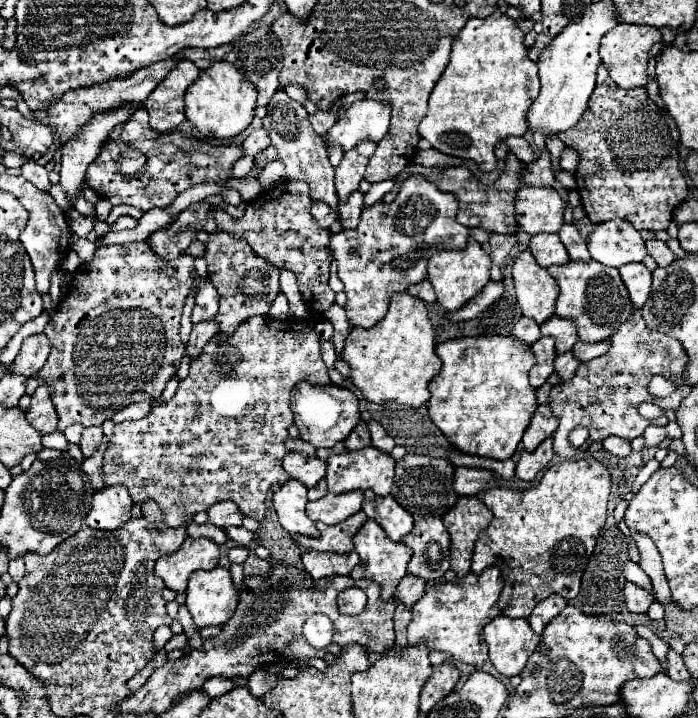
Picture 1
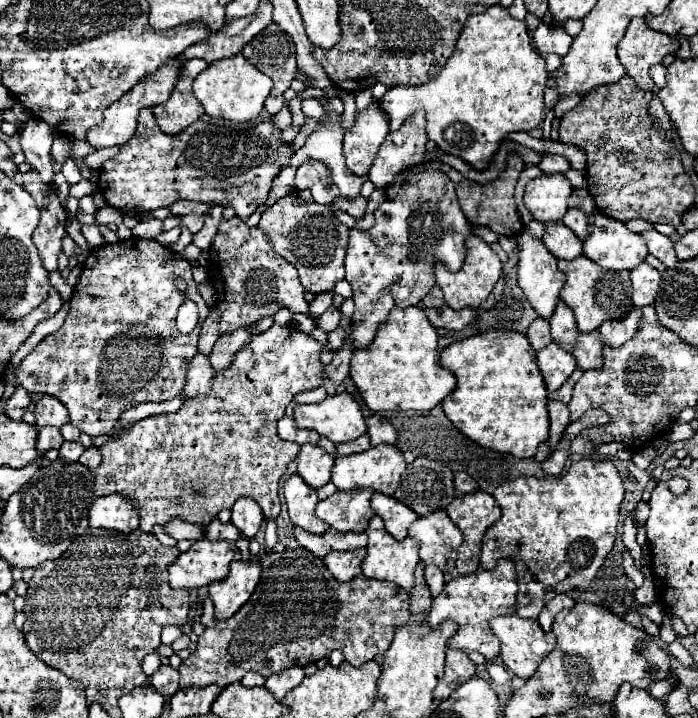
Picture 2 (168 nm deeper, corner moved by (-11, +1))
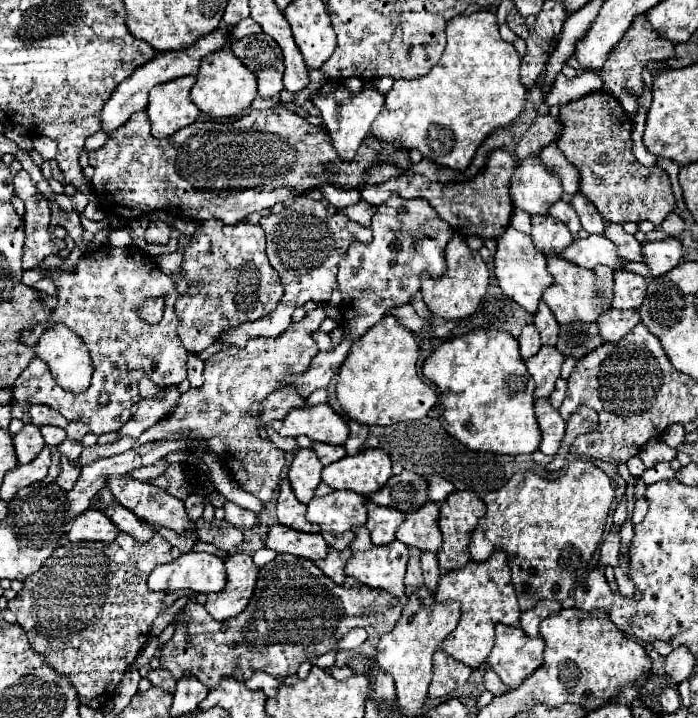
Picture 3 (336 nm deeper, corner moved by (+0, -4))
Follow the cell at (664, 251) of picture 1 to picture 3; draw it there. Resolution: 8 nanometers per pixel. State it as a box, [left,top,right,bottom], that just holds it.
[605,223,643,261]

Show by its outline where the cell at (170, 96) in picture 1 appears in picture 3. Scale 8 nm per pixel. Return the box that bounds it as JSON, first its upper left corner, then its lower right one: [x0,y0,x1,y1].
[147,75,199,137]

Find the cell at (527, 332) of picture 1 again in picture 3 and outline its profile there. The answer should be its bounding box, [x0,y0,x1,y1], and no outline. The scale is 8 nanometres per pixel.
[517,325,541,359]

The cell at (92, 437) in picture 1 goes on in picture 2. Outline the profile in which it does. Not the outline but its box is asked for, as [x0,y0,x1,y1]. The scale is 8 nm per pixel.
[78,446,100,470]

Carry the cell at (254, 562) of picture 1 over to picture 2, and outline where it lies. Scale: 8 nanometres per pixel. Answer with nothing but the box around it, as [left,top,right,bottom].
[265,518,278,553]

